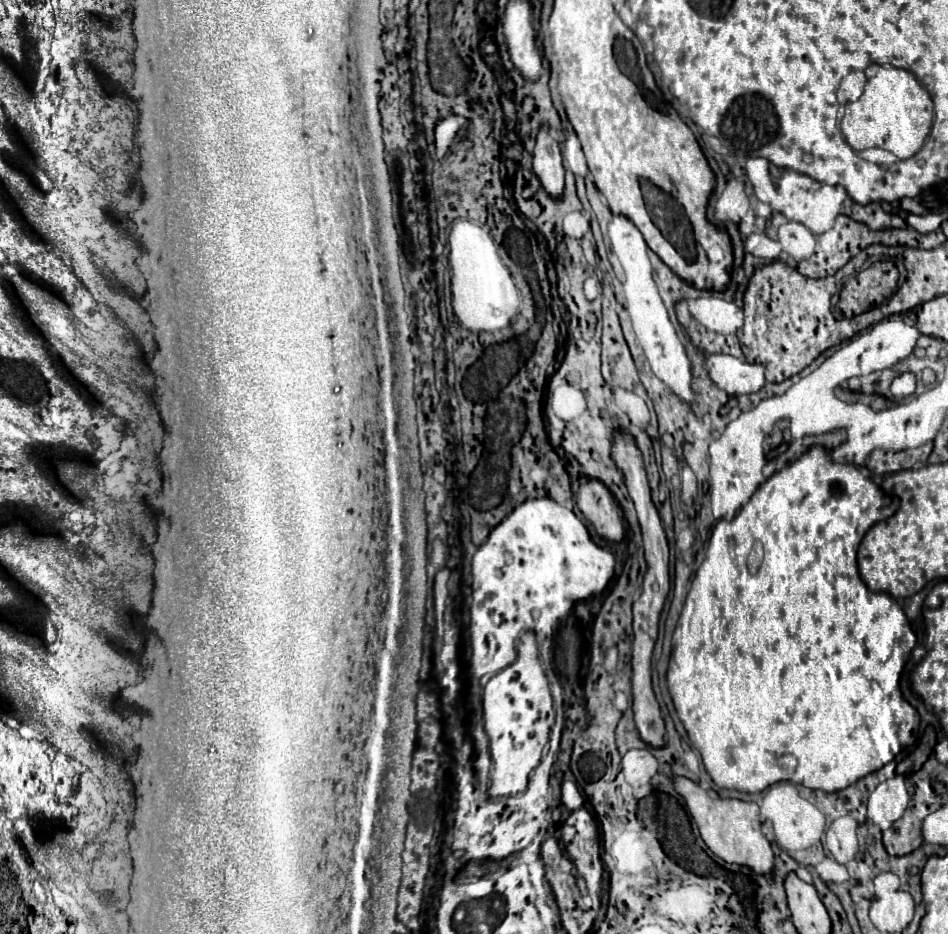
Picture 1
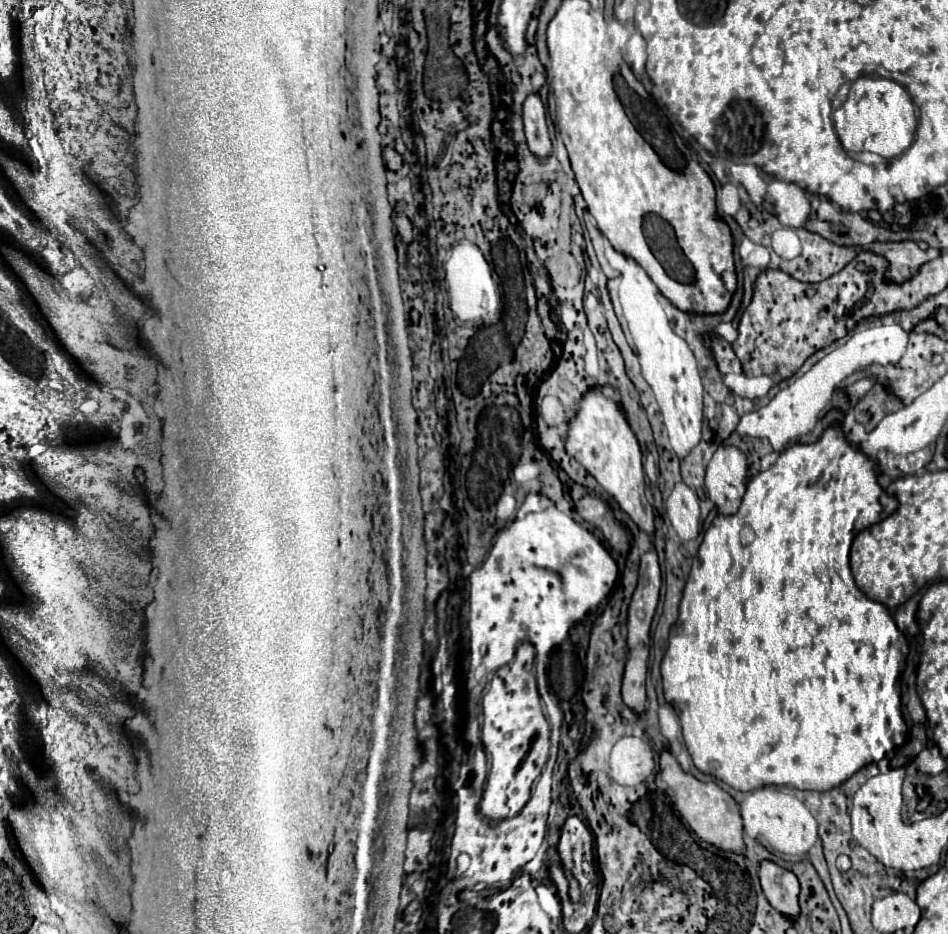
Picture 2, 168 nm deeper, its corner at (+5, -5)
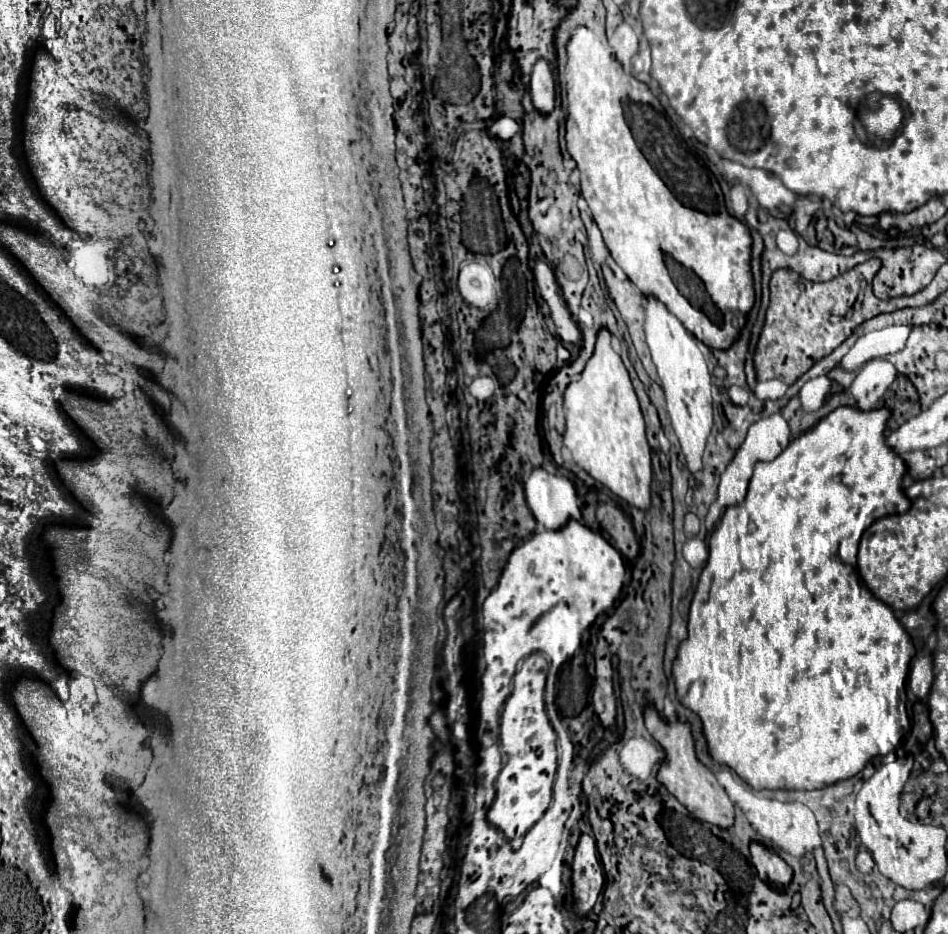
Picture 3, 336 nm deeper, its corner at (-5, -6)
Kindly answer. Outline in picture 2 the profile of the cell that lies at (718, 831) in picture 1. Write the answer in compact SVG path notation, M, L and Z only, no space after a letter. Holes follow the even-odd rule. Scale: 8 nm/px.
M669 751L661 753L661 769L655 777L657 787L661 787L673 801L673 805L677 807L677 811L681 813L683 821L689 823L689 827L695 831L695 835L703 841L707 841L709 845L721 849L721 851L731 851L737 855L743 855L747 845L743 839L743 819L739 813L739 803L727 793L723 791L717 783L703 783L697 781L693 775L685 773L675 757Z

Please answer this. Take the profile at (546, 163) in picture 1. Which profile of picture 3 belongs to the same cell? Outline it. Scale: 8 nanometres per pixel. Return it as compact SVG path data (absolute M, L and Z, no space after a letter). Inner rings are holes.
M539 58L531 72L531 98L541 114L549 114L555 104L553 70L545 58Z

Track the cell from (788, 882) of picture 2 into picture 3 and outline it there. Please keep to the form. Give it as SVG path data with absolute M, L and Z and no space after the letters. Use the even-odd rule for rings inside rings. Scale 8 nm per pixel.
M751 842L749 852L751 852L751 864L755 866L763 882L767 882L777 890L783 890L789 884L789 878L793 878L793 870L779 854L771 852L761 842Z

